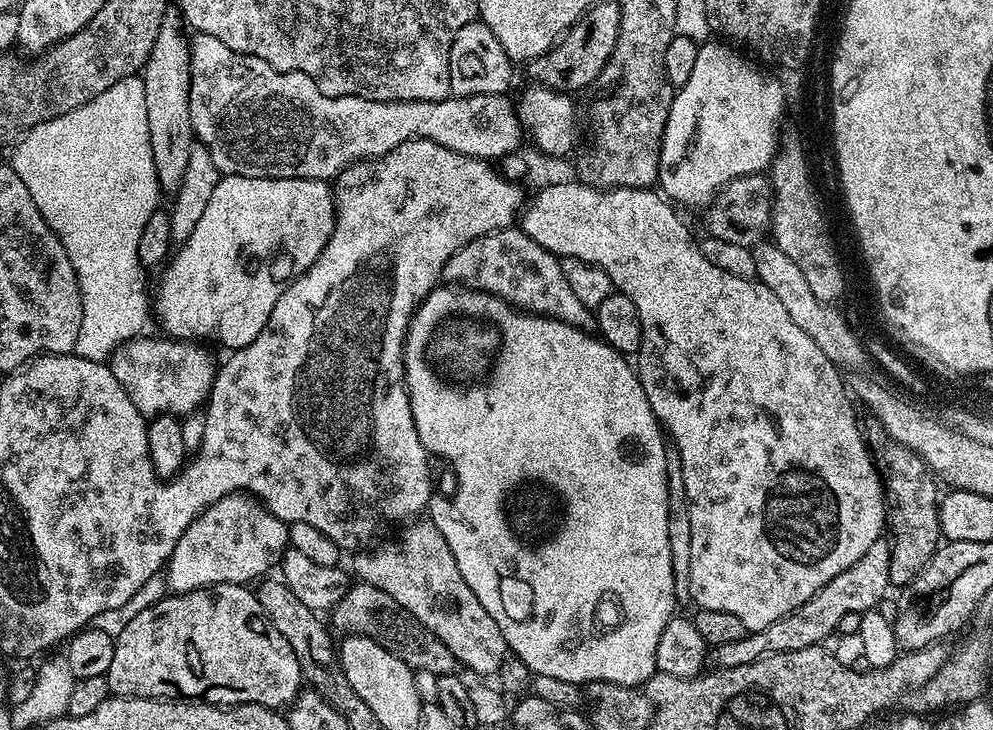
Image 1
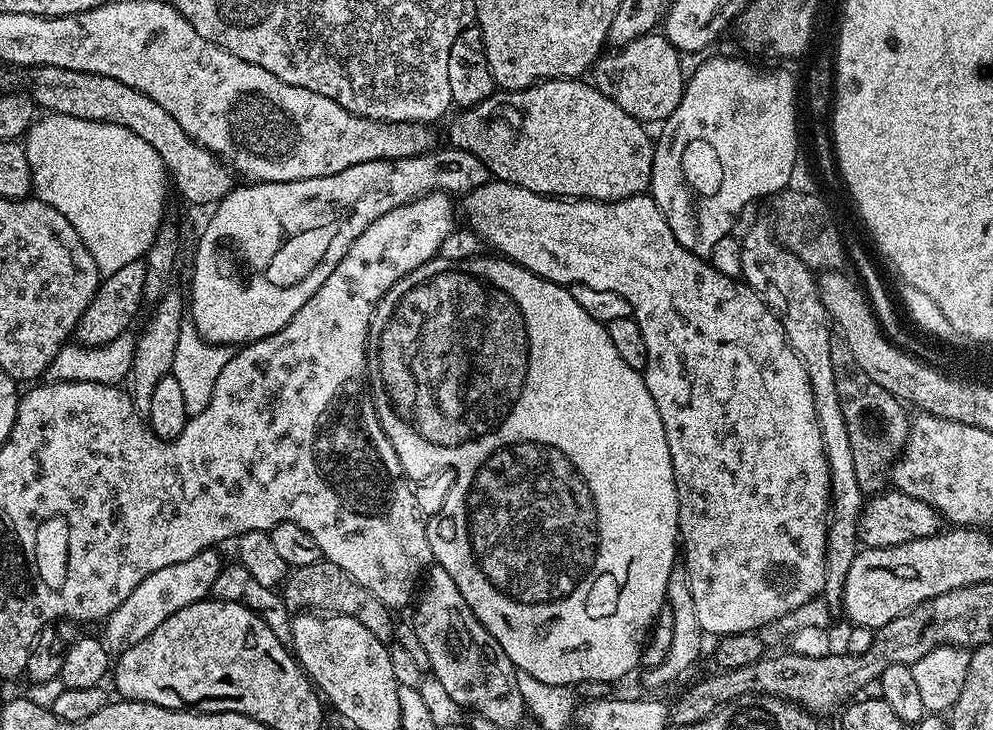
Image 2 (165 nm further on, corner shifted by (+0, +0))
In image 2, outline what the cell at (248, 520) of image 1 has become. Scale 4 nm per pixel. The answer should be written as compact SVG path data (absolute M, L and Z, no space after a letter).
M208 549L200 552L194 559L188 559L186 563L163 567L144 578L134 588L133 594L104 621L102 639L105 647L111 653L118 654L153 633L171 614L205 599L211 593L214 579L220 576L224 567L218 553L217 549Z

